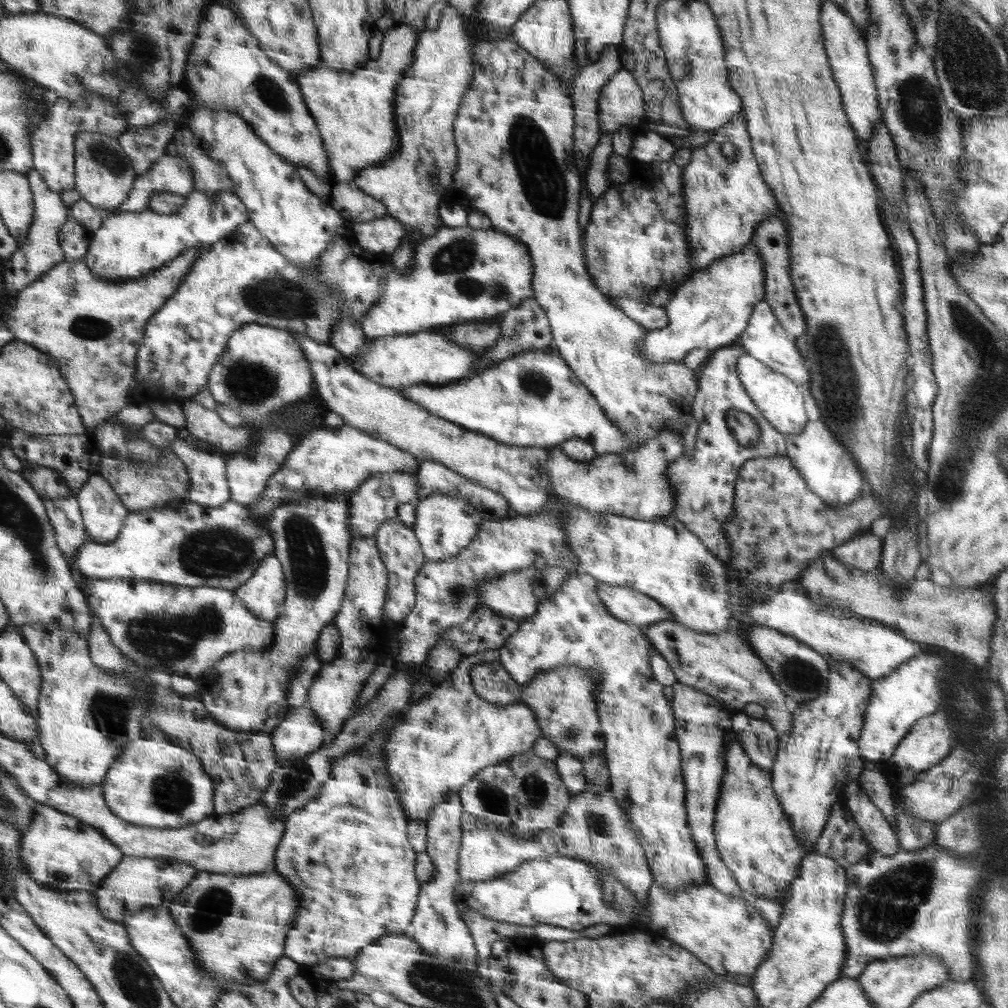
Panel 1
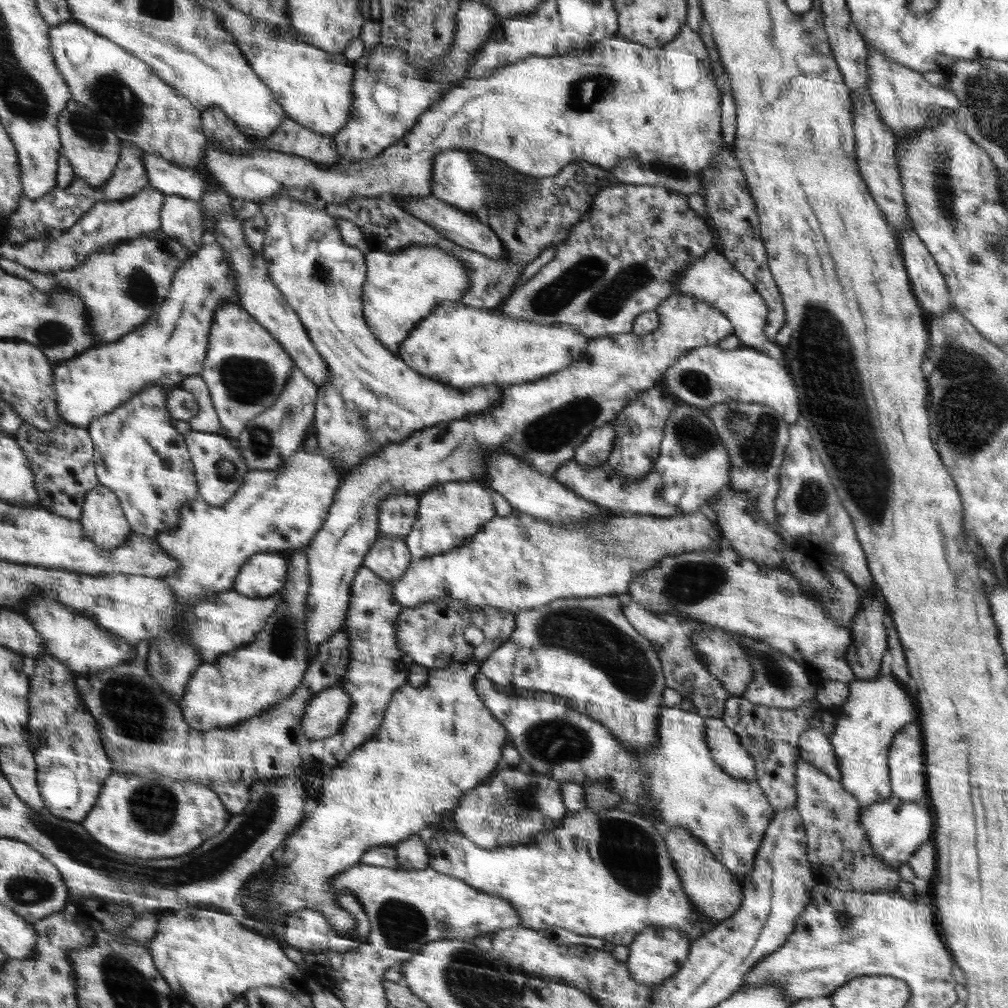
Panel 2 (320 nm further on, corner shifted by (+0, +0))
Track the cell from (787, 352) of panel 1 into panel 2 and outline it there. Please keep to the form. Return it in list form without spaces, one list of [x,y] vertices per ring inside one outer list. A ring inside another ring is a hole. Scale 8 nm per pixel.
[[[715,248],[710,249],[704,256],[686,267],[673,290],[678,295],[691,295],[726,315],[734,327],[733,335],[739,338],[741,346],[752,347],[775,358],[778,362],[782,362],[782,350],[780,350],[782,346],[776,342],[770,342],[765,335],[767,303],[756,292],[750,281]]]

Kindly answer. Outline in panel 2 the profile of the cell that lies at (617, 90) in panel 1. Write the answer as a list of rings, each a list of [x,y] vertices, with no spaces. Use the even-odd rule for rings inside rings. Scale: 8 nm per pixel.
[[[684,25],[684,26],[682,26],[682,28],[680,28],[680,30],[678,31],[678,34],[674,37],[674,40],[671,40],[669,43],[666,43],[664,46],[661,46],[661,47],[658,47],[655,49],[644,47],[640,43],[635,43],[634,41],[628,40],[626,37],[622,37],[622,36],[619,36],[619,34],[616,34],[613,38],[599,40],[596,43],[596,45],[594,45],[590,48],[586,48],[586,50],[584,50],[584,52],[582,52],[582,51],[575,52],[572,55],[564,55],[564,56],[549,56],[549,57],[533,56],[533,57],[528,57],[528,58],[525,58],[524,60],[520,60],[520,62],[514,63],[514,66],[512,66],[512,68],[510,68],[510,65],[505,66],[504,68],[500,67],[500,68],[495,69],[491,73],[487,73],[487,75],[482,78],[478,78],[478,79],[464,78],[464,80],[462,80],[460,82],[460,84],[458,84],[458,86],[452,88],[452,90],[450,90],[448,92],[448,94],[446,94],[446,96],[444,96],[444,98],[442,98],[440,103],[436,103],[432,108],[430,108],[430,110],[428,110],[424,114],[422,114],[422,116],[420,116],[420,118],[418,118],[416,126],[414,126],[414,128],[412,128],[412,130],[410,130],[410,132],[408,132],[406,134],[406,136],[404,136],[404,138],[402,138],[402,140],[398,140],[398,142],[394,143],[392,147],[389,147],[388,149],[386,149],[385,152],[382,152],[382,154],[378,155],[377,159],[366,160],[365,162],[361,162],[361,163],[350,164],[350,165],[346,165],[346,166],[338,165],[336,167],[333,167],[333,166],[327,166],[326,164],[315,163],[314,161],[312,161],[310,159],[304,159],[299,156],[290,155],[289,153],[283,153],[283,152],[276,151],[276,150],[249,150],[249,152],[248,153],[245,152],[245,154],[230,153],[230,152],[225,152],[224,148],[217,148],[216,144],[212,144],[211,142],[208,142],[207,147],[205,148],[205,160],[202,161],[202,165],[198,166],[196,169],[186,169],[185,166],[174,165],[174,162],[170,162],[170,161],[166,160],[165,157],[158,156],[158,155],[151,155],[151,154],[145,153],[144,158],[145,158],[145,164],[147,166],[147,170],[149,170],[149,187],[154,187],[158,190],[161,190],[161,192],[164,193],[166,196],[179,195],[182,197],[188,197],[189,200],[196,201],[200,204],[202,202],[202,199],[205,198],[206,192],[210,192],[210,190],[224,190],[224,192],[226,192],[226,194],[230,194],[230,196],[232,196],[233,198],[236,198],[236,199],[246,199],[248,201],[262,202],[262,201],[266,201],[267,199],[274,199],[274,198],[277,198],[280,196],[288,196],[288,197],[294,198],[294,200],[296,200],[296,201],[303,202],[306,205],[312,205],[314,208],[326,209],[326,207],[330,204],[340,205],[340,204],[344,204],[344,203],[349,203],[350,200],[353,200],[356,198],[361,198],[361,197],[368,198],[368,197],[383,196],[386,198],[395,197],[397,200],[408,200],[408,198],[418,198],[418,200],[424,200],[426,198],[426,196],[433,196],[434,167],[435,167],[435,163],[437,162],[438,156],[459,154],[459,152],[460,151],[463,152],[464,149],[471,150],[471,151],[478,151],[478,152],[481,152],[482,154],[485,154],[485,155],[488,155],[489,157],[492,157],[492,159],[500,160],[500,161],[504,162],[506,165],[508,165],[509,168],[512,168],[514,171],[518,171],[519,173],[524,173],[526,175],[530,175],[530,176],[532,176],[532,178],[536,178],[536,177],[548,178],[550,176],[557,176],[561,172],[561,170],[565,168],[566,165],[570,165],[571,163],[575,163],[578,161],[584,161],[586,163],[590,163],[592,165],[602,167],[603,169],[610,170],[614,166],[618,165],[618,163],[622,162],[622,160],[624,160],[624,159],[632,159],[633,162],[634,161],[644,162],[646,164],[654,163],[654,164],[658,164],[658,165],[665,165],[668,168],[674,168],[674,169],[677,168],[678,170],[690,171],[690,172],[692,172],[692,174],[698,174],[698,173],[700,173],[700,171],[704,171],[704,169],[708,169],[708,166],[712,165],[712,161],[714,161],[714,157],[721,150],[723,150],[723,138],[721,137],[721,92],[718,89],[718,86],[716,85],[716,80],[714,79],[714,72],[712,71],[712,64],[710,63],[710,58],[708,57],[708,52],[706,51],[706,46],[702,42],[700,35],[694,29],[690,28],[688,25]]]

